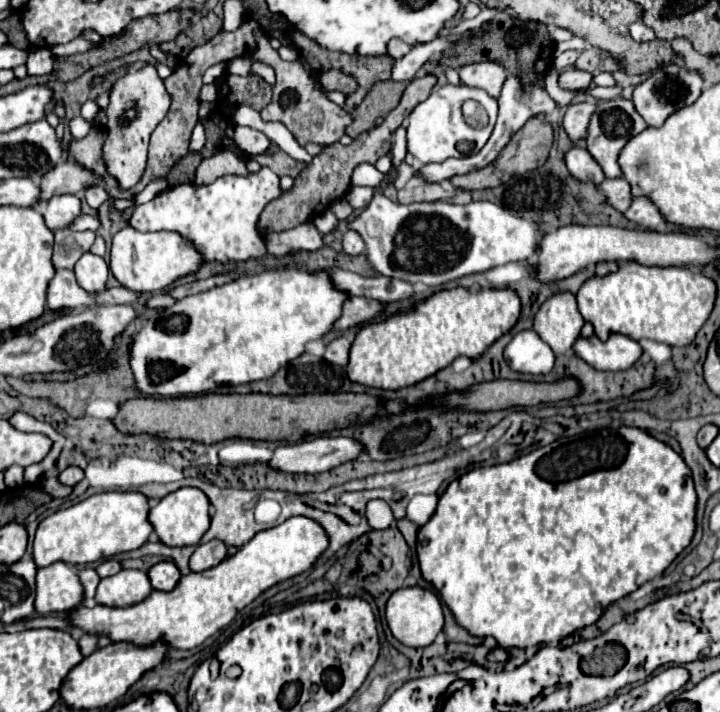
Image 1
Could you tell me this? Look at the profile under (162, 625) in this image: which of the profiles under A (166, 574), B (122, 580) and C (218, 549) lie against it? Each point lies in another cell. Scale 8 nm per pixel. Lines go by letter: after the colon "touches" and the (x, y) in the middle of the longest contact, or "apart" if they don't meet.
A: touches (170, 589)
B: touches (128, 605)
C: touches (209, 567)

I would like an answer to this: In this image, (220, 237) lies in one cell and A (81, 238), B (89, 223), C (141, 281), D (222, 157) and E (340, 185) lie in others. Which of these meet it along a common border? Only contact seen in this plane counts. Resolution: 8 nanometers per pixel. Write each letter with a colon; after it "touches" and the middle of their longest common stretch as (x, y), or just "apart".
A: apart
B: apart
C: touches (177, 233)
D: touches (219, 178)
E: touches (262, 211)

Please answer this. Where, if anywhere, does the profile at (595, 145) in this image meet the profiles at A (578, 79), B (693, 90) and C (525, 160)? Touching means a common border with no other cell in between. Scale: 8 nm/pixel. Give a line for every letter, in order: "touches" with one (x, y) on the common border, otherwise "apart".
A: apart
B: touches (639, 113)
C: apart

